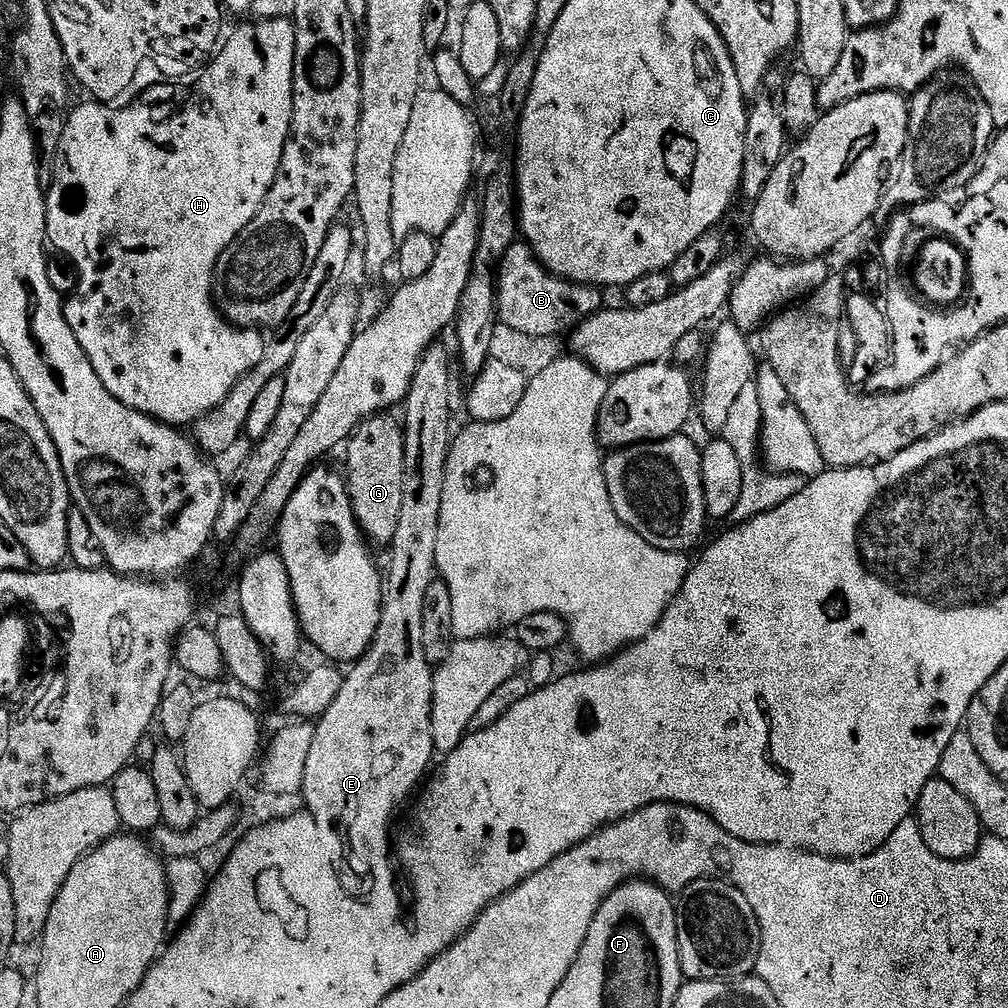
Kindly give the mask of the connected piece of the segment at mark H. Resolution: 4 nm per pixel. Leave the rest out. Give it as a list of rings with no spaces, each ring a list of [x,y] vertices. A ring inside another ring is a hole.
[[[291,19],[283,20],[262,20],[259,22],[251,22],[252,24],[244,24],[232,37],[229,35],[223,41],[222,47],[213,56],[211,64],[199,73],[198,79],[195,81],[195,88],[185,99],[187,108],[183,108],[184,112],[179,111],[174,118],[166,118],[160,120],[156,116],[160,116],[160,110],[146,110],[144,114],[140,112],[132,113],[110,113],[107,109],[98,107],[82,108],[80,112],[72,112],[73,118],[71,124],[68,125],[68,131],[60,132],[60,149],[56,152],[56,181],[53,182],[52,188],[47,189],[46,199],[48,201],[48,213],[46,214],[46,222],[48,223],[48,244],[56,247],[64,256],[69,256],[76,263],[76,268],[80,271],[80,285],[76,288],[76,293],[72,297],[67,297],[64,305],[64,317],[70,326],[70,330],[74,330],[74,338],[78,338],[78,342],[82,346],[82,350],[86,350],[86,358],[90,358],[90,366],[94,366],[94,370],[98,374],[98,378],[102,378],[102,386],[106,386],[106,390],[110,390],[110,394],[114,394],[114,398],[118,398],[126,406],[130,406],[134,410],[138,410],[142,414],[151,416],[154,420],[159,420],[165,424],[173,426],[184,426],[180,424],[191,425],[200,419],[201,416],[207,415],[223,403],[228,395],[241,378],[247,374],[251,368],[258,366],[258,362],[262,362],[262,354],[266,347],[266,340],[259,331],[245,330],[236,327],[235,324],[228,323],[224,319],[219,307],[214,303],[214,277],[216,274],[216,265],[220,263],[220,256],[232,245],[242,234],[242,230],[246,230],[246,226],[250,226],[250,222],[258,214],[258,210],[264,205],[264,200],[268,196],[268,191],[274,186],[276,176],[280,173],[280,163],[282,162],[282,154],[284,147],[288,141],[288,137],[292,135],[292,95],[294,94],[294,62],[296,61],[296,25]]]

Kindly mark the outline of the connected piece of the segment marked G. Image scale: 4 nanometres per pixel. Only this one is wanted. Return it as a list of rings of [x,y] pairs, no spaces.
[[[392,414],[372,416],[358,425],[347,441],[347,448],[346,483],[356,521],[373,545],[391,545],[398,530],[404,493],[404,429],[401,421],[397,417],[395,420]]]

